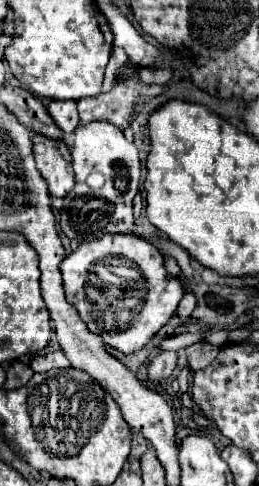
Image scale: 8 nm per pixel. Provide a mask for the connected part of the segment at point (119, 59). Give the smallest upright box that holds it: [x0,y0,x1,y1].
[103,46,128,92]

